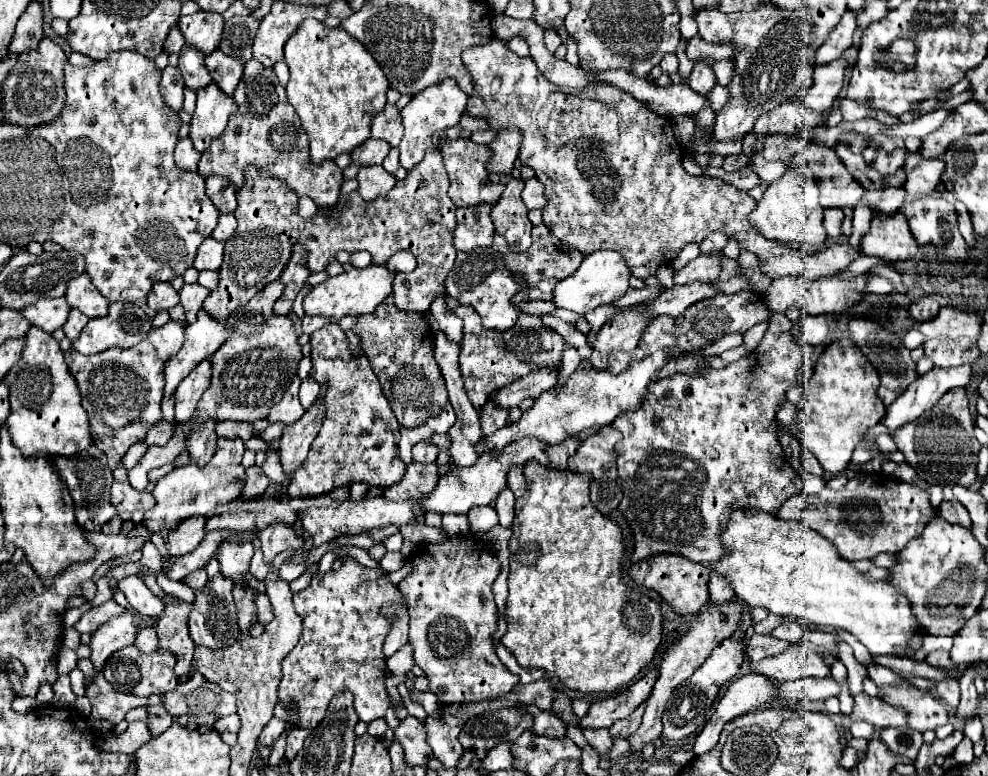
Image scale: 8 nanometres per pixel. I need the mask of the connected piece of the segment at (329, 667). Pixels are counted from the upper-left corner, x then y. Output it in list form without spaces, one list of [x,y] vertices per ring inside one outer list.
[[[345,559],[341,569],[337,571],[327,571],[325,575],[317,573],[307,589],[293,595],[295,611],[303,619],[303,633],[297,647],[283,659],[283,677],[277,687],[277,693],[279,693],[277,697],[279,697],[279,703],[283,703],[285,707],[289,707],[291,701],[295,703],[299,727],[309,727],[309,729],[317,727],[319,719],[325,715],[325,707],[329,705],[331,697],[343,691],[351,691],[355,695],[355,711],[361,721],[369,723],[377,717],[385,717],[389,695],[385,687],[387,657],[383,655],[383,641],[391,625],[379,613],[379,607],[391,601],[405,601],[405,599],[399,593],[399,589],[385,579],[385,571],[381,567],[367,569],[359,565],[355,559]]]

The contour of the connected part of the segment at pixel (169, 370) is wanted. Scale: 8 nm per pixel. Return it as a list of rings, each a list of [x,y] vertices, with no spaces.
[[[207,311],[197,313],[197,321],[187,325],[185,329],[185,341],[183,347],[175,357],[171,357],[165,365],[165,393],[163,397],[171,397],[181,383],[183,377],[203,359],[211,357],[223,341],[229,337],[229,331],[225,331],[223,323],[209,317]]]

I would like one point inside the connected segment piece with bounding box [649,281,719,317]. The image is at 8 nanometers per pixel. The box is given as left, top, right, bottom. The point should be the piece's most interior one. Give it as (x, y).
(674, 301)

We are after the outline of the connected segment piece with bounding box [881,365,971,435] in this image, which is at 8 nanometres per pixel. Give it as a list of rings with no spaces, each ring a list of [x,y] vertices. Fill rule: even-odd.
[[[959,365],[949,369],[933,367],[929,373],[917,377],[893,405],[889,405],[885,419],[881,421],[889,435],[893,435],[903,425],[921,417],[927,409],[933,409],[935,403],[953,387],[965,387],[971,379],[971,365]]]

